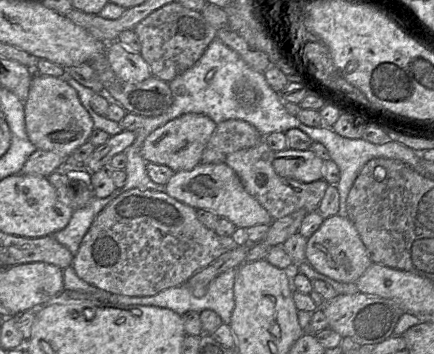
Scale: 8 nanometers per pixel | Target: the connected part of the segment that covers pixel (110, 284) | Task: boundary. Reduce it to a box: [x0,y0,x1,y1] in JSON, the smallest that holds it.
[72,188,227,297]

